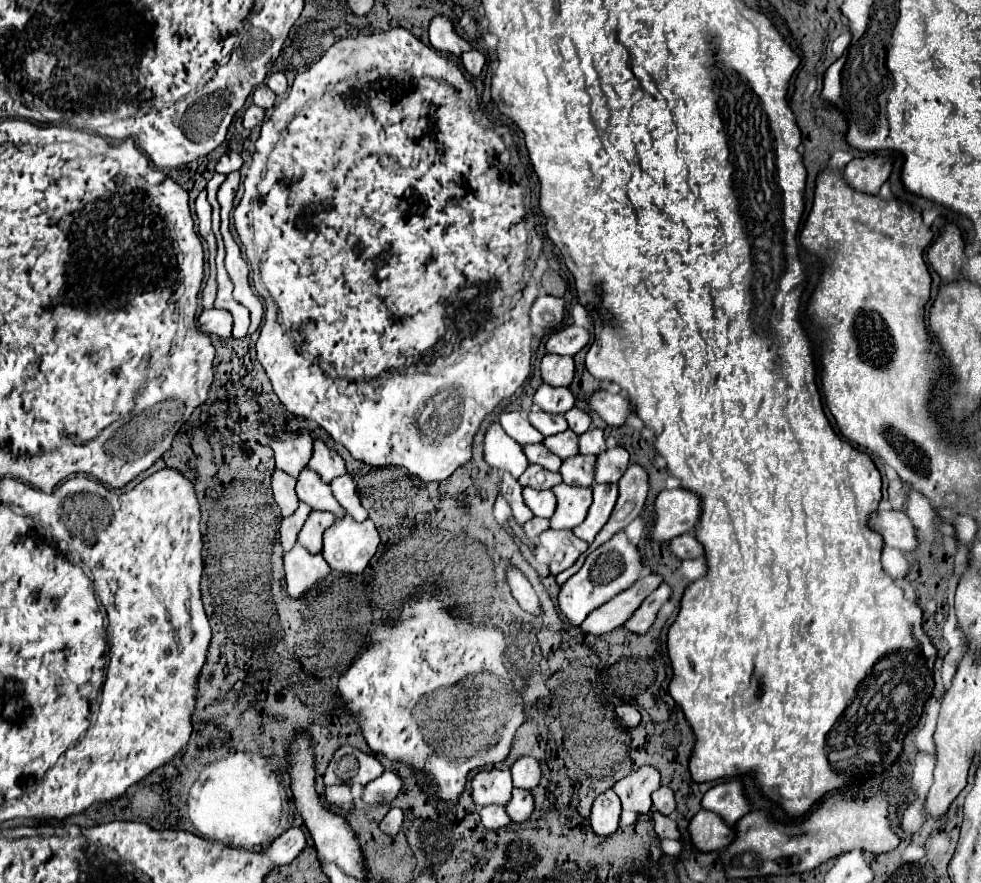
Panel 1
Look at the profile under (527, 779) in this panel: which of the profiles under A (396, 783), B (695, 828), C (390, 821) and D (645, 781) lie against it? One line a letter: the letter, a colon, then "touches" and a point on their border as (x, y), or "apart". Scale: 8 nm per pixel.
A: apart
B: apart
C: apart
D: apart

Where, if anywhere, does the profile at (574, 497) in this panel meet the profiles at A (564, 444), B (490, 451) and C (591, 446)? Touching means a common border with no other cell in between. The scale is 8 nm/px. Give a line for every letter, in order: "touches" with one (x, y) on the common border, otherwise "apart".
A: apart
B: apart
C: apart

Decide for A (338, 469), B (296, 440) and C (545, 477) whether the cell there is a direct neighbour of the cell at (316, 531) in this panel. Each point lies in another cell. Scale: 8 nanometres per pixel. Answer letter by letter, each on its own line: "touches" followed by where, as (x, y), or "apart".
A: apart
B: apart
C: apart

